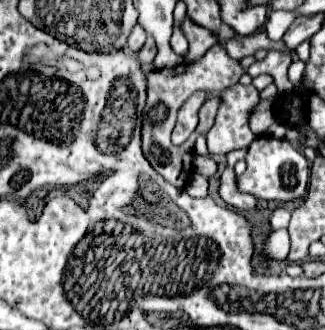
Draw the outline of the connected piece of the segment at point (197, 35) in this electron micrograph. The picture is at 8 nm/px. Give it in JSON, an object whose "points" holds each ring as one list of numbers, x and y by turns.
{"points":[[184,19,180,29,184,29,184,37,190,43,190,53,186,57,186,61,196,61,198,55,202,55,204,51,208,51,214,45,214,37,208,33,208,29,192,23,192,19]]}

